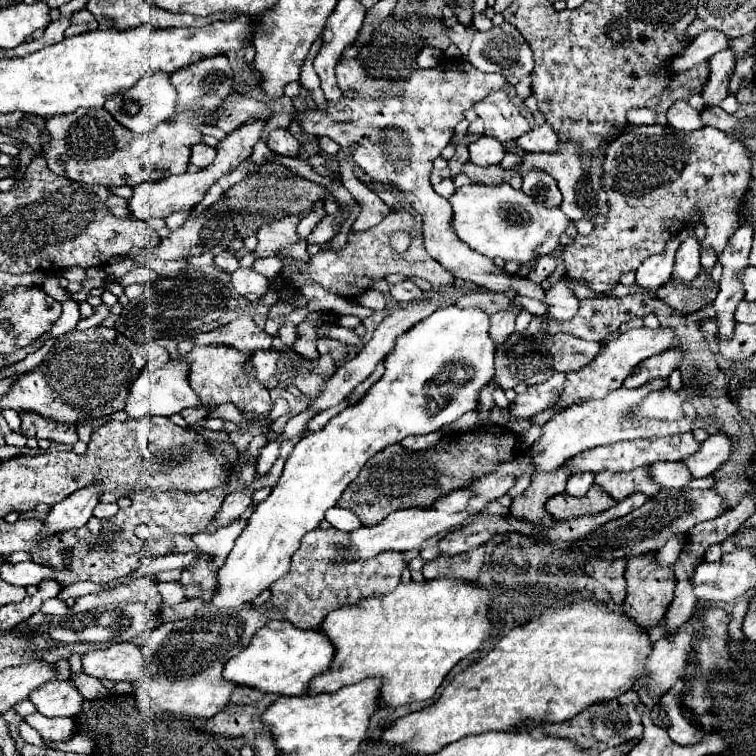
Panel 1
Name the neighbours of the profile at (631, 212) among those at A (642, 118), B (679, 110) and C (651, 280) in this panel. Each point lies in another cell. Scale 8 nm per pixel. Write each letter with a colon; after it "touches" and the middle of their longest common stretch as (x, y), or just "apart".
A: touches (638, 125)
B: touches (682, 132)
C: touches (656, 254)

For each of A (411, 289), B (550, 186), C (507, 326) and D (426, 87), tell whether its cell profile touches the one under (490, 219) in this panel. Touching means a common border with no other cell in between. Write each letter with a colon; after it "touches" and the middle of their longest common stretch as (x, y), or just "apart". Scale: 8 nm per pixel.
A: apart
B: touches (537, 200)
C: apart
D: touches (461, 239)

